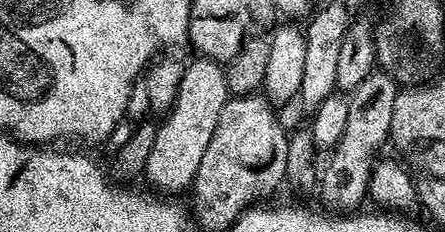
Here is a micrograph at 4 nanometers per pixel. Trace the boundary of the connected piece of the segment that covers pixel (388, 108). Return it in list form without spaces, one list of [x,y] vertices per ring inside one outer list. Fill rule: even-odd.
[[[373,72],[350,93],[347,104],[347,119],[343,139],[330,155],[331,163],[321,170],[321,192],[323,202],[331,212],[351,212],[368,197],[371,170],[383,142],[388,141],[393,120],[393,104],[397,93],[397,83],[386,72]]]

